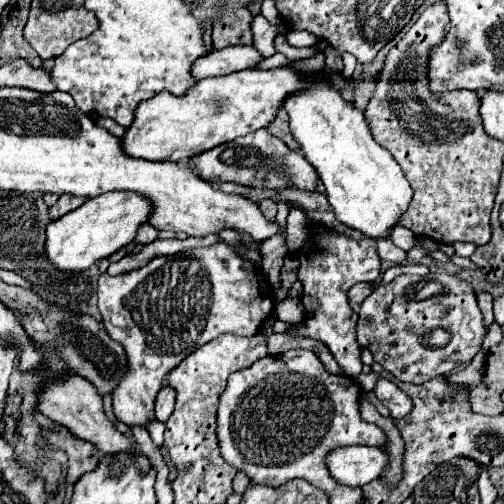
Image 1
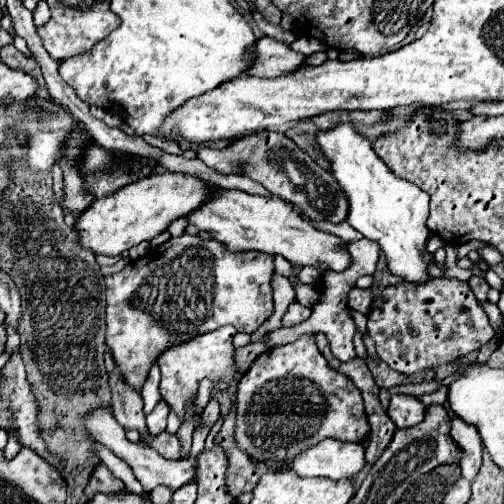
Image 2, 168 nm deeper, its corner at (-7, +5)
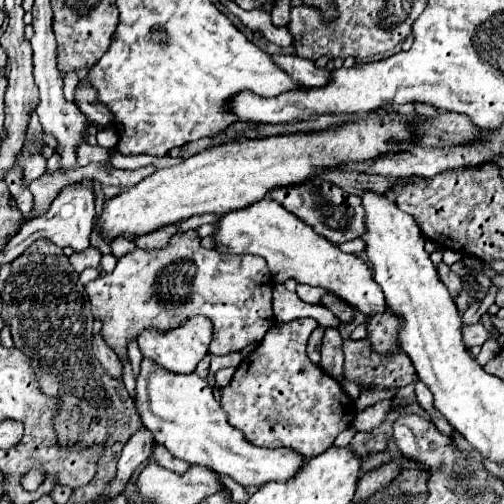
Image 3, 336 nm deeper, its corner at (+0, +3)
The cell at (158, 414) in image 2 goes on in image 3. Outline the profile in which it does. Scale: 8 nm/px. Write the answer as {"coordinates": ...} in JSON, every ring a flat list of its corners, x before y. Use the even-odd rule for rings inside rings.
{"coordinates":[[141,426,131,438,129,442,123,446,121,458,117,462,117,476,115,480,105,488,105,492,101,496,105,498,113,498,117,494,123,492,125,482,131,478,131,474,135,472,135,468,139,464,143,464,153,448,153,432,149,432,145,426]]}

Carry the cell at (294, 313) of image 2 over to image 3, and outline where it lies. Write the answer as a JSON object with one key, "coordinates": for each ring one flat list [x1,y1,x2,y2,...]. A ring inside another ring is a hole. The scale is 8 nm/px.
{"coordinates":[[297,318,291,322,275,322,273,328,265,334,255,352,251,352,239,366,233,380,221,390,221,408,229,416,229,424,245,434,255,446,265,448,295,448,305,456,317,456,329,450,345,428,351,426,355,418,355,404,345,394,341,384,325,374,317,364,313,364,307,356,307,340,311,332,317,328,315,318]]}

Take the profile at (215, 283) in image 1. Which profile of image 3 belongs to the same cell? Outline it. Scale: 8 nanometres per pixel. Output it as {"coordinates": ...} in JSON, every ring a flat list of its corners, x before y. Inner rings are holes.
{"coordinates":[[195,230,175,234,165,248,133,250,125,254,111,274,85,286,93,316,103,324,101,336,119,358,127,358,129,342,145,330,169,332,191,316,203,314,214,326,209,353,223,356,263,340,273,326,273,276,261,256,229,256,201,248]]}

